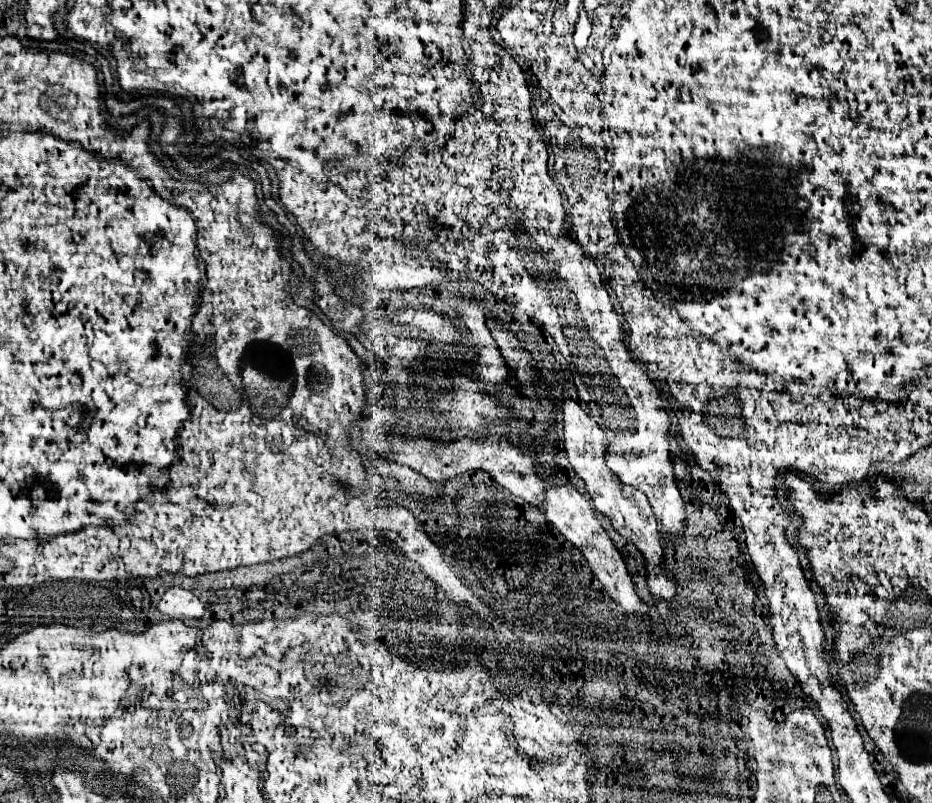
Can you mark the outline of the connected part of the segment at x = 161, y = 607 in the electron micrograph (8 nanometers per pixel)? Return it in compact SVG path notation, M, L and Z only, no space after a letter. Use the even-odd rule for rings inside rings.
M167 590L157 604L157 610L169 620L195 620L197 616L203 616L203 602L187 590Z

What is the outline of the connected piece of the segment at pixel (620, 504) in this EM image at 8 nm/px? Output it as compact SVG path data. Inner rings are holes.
M567 400L567 404L561 408L561 416L563 416L563 450L569 458L569 464L577 472L577 476L585 482L595 510L605 514L611 520L613 528L623 538L633 542L637 546L637 550L643 554L645 566L647 566L647 576L649 576L647 578L649 592L653 596L665 598L665 600L675 598L677 596L677 586L663 572L665 560L663 560L663 548L661 548L661 542L659 542L661 536L659 536L655 516L651 514L651 506L647 502L647 496L643 492L635 490L633 486L627 486L627 484L619 482L619 478L607 468L607 464L605 464L607 436L599 428L599 424L595 424L595 420L577 402Z

